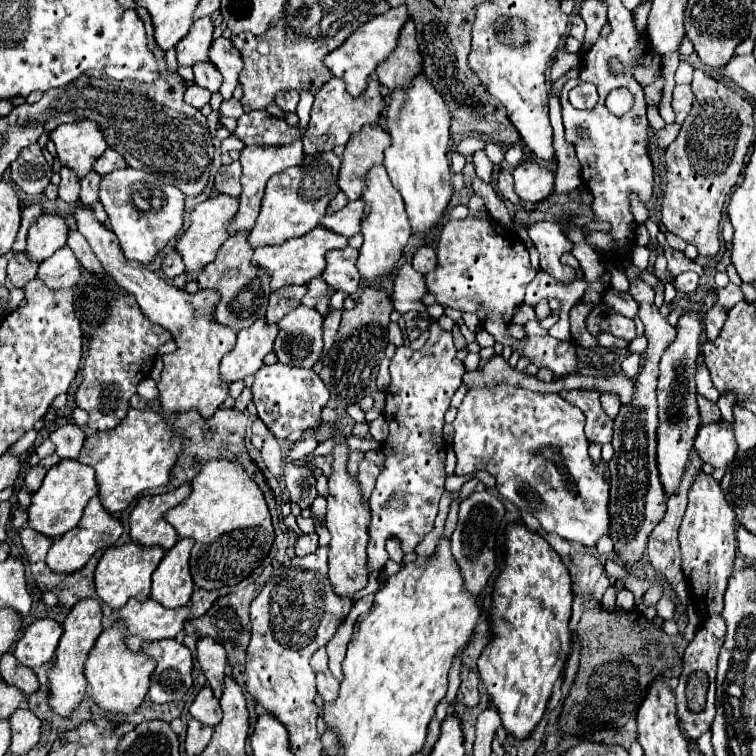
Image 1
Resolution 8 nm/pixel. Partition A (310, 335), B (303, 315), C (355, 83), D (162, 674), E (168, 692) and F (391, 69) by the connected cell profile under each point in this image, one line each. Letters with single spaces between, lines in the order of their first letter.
A B
C
D E
F

